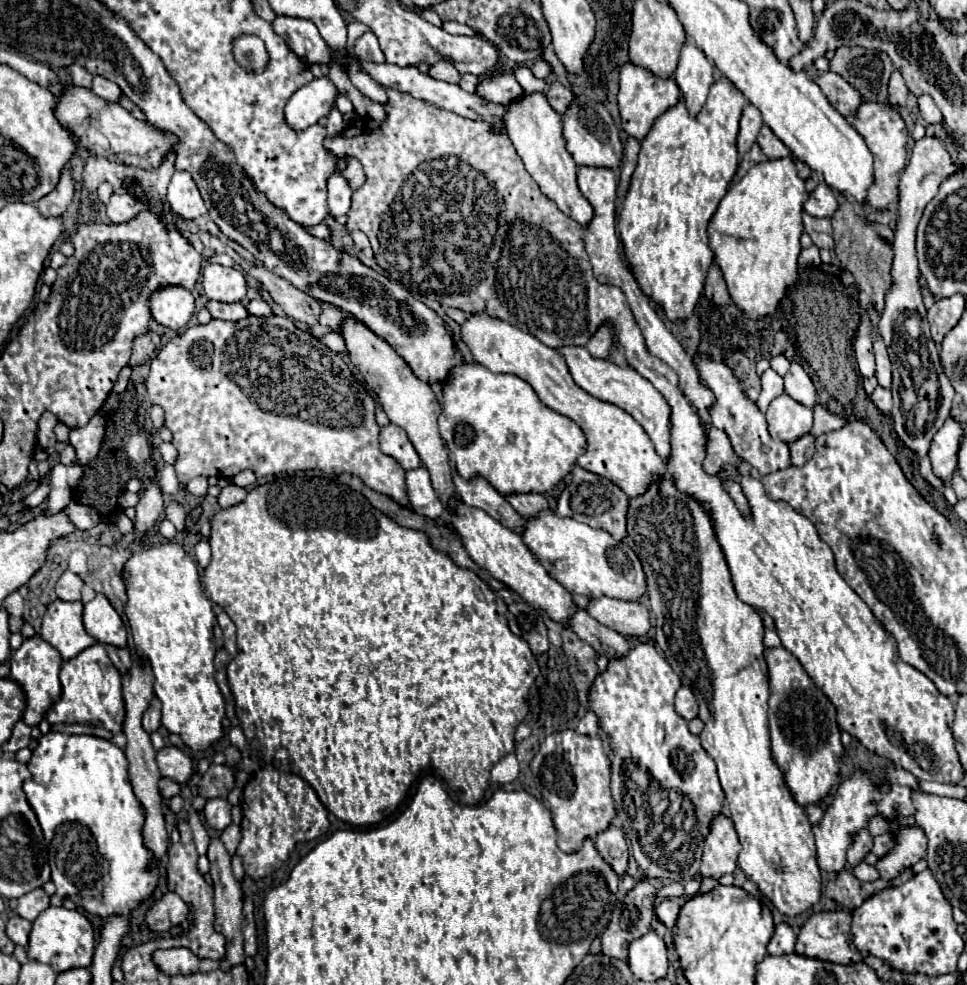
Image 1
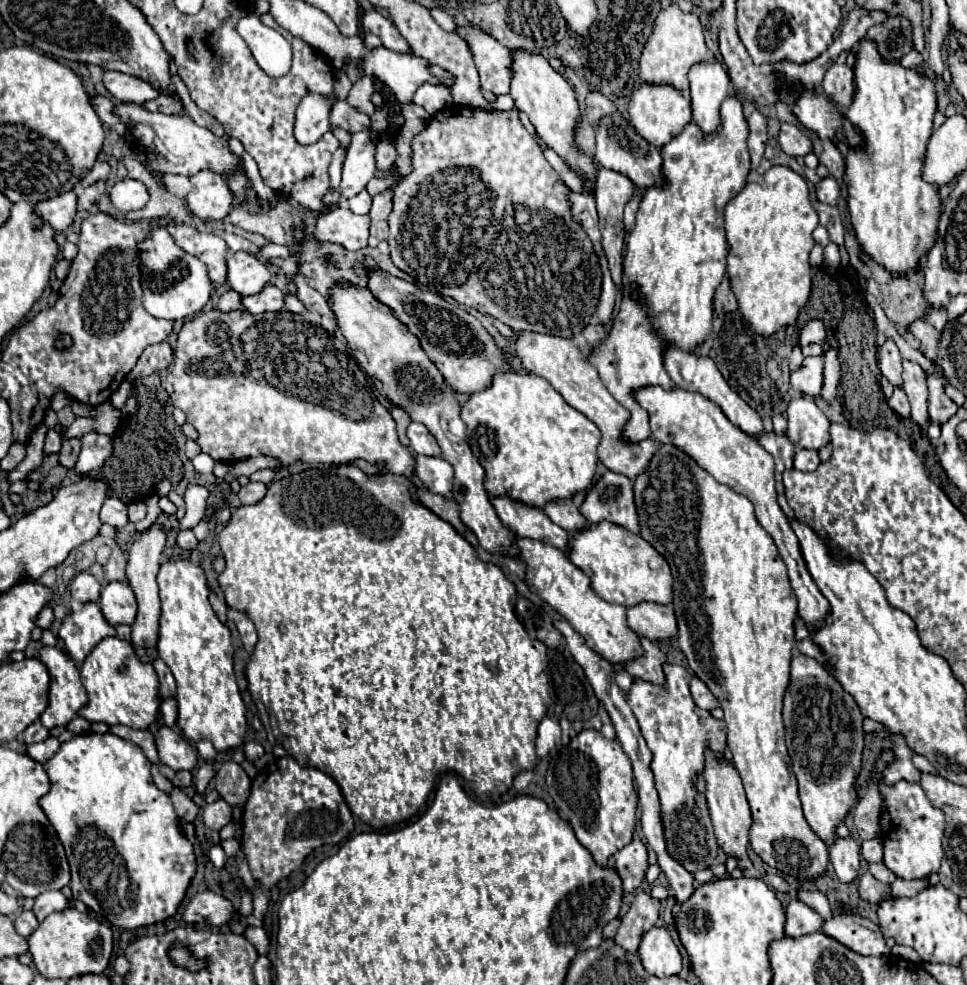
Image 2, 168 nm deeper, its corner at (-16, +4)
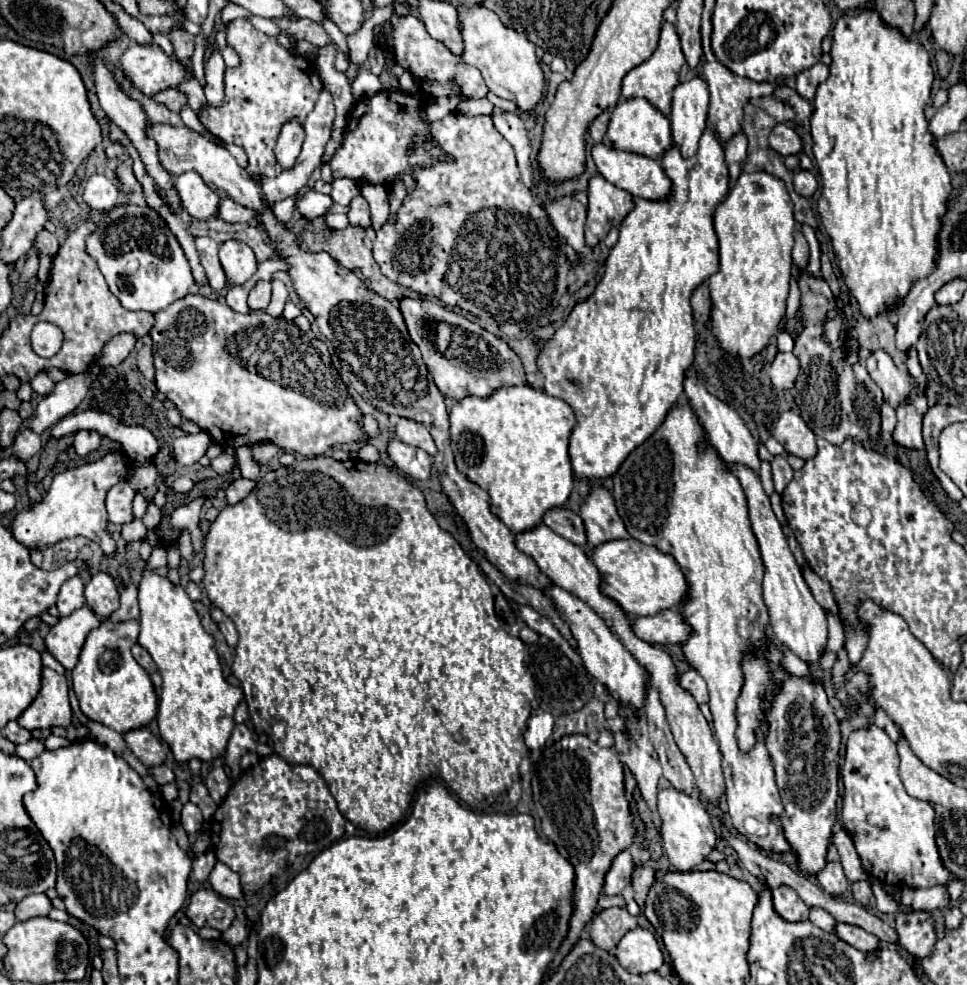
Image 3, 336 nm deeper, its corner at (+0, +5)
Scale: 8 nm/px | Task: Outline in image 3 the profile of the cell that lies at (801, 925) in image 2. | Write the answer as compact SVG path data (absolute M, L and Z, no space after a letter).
M778 886L772 890L772 896L774 896L774 908L784 920L788 922L808 920L810 908L802 902L802 898L792 888Z

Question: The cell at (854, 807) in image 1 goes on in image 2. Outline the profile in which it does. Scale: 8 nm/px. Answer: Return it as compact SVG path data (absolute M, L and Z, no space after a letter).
M836 837L834 843L828 847L830 859L834 865L834 871L840 881L850 883L858 877L858 867L860 867L860 845L858 841L850 837Z

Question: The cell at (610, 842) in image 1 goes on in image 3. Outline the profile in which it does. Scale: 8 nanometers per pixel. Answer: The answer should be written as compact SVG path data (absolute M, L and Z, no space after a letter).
M628 850L620 852L608 874L606 874L606 880L604 880L604 892L608 896L614 896L614 894L622 894L622 890L630 884L630 876L632 876L632 870L634 870L634 862L632 862L632 856Z

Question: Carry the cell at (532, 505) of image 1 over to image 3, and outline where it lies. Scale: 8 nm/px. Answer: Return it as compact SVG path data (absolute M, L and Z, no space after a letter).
M552 508L546 512L544 516L544 524L550 526L556 534L560 534L562 538L570 540L576 546L586 546L586 530L584 530L584 522L578 514L574 514L572 510L566 508Z

